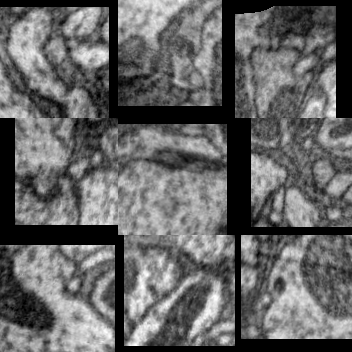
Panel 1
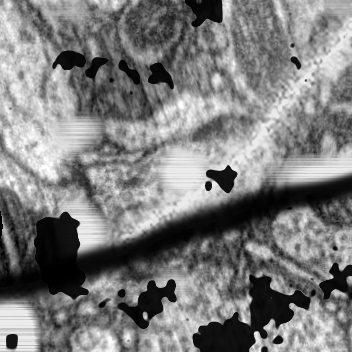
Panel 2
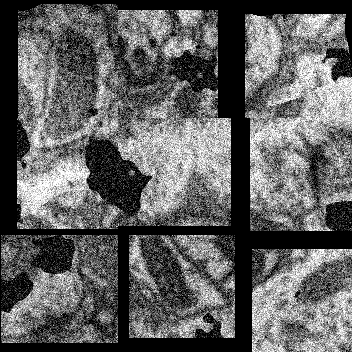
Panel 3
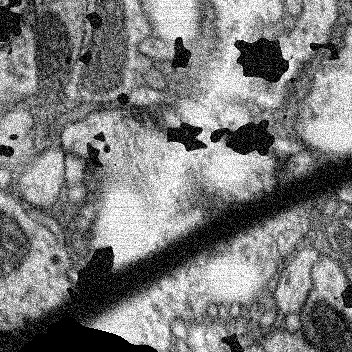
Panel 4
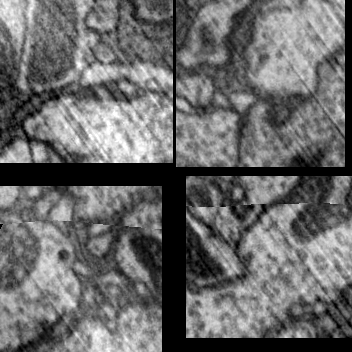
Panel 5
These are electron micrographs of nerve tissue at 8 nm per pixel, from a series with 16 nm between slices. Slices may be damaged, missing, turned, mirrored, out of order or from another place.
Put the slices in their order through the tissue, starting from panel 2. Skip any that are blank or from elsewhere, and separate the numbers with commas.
2, 1, 5, 4, 3

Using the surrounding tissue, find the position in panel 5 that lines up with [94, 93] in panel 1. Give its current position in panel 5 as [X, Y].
[191, 18]

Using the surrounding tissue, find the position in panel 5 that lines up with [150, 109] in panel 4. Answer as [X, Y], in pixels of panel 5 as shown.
[104, 86]

